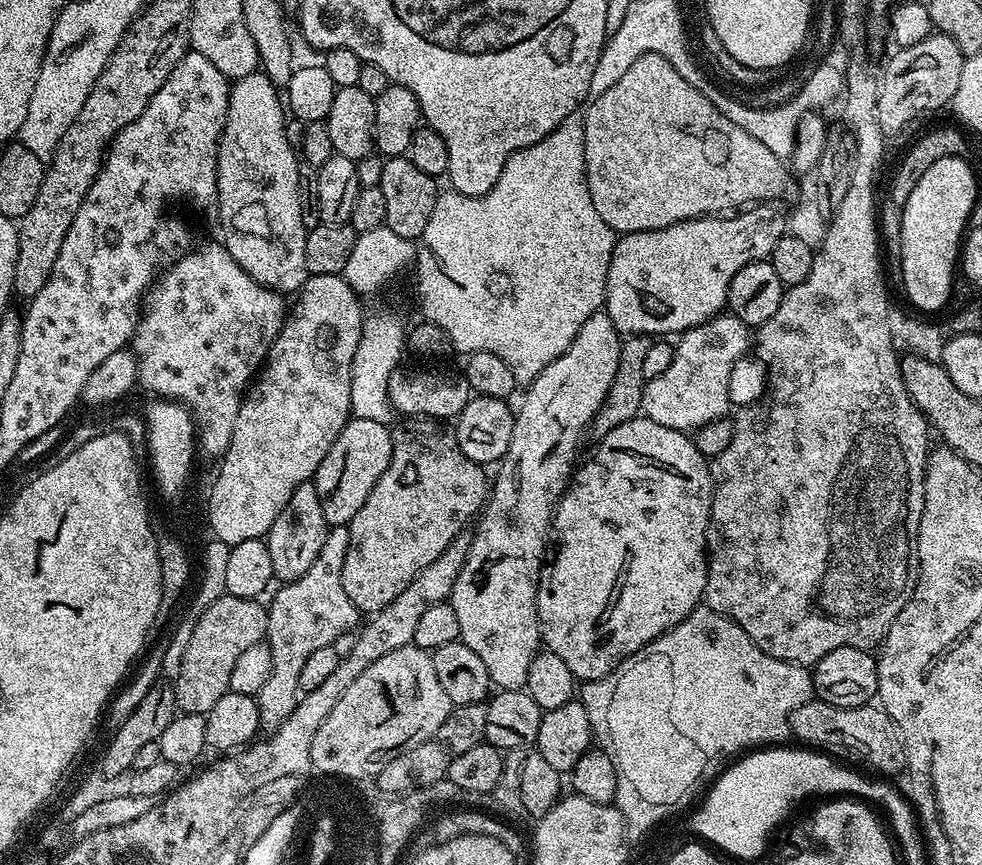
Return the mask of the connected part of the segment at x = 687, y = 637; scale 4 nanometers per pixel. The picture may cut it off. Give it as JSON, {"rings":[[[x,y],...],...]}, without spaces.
{"rings":[[[697,606],[685,620],[678,622],[678,626],[674,626],[669,632],[662,633],[654,642],[642,646],[642,650],[627,656],[610,674],[597,680],[587,681],[583,685],[578,699],[581,704],[586,706],[586,714],[590,714],[590,726],[595,743],[611,756],[616,767],[620,783],[620,788],[616,792],[616,800],[624,802],[628,792],[633,792],[644,796],[644,800],[652,800],[652,804],[664,804],[664,800],[668,800],[668,804],[672,804],[678,810],[684,810],[684,807],[696,795],[699,797],[715,781],[722,766],[727,765],[733,758],[739,757],[749,750],[759,749],[761,746],[776,746],[787,741],[784,739],[789,739],[790,736],[788,730],[790,714],[794,714],[794,710],[798,710],[798,706],[813,699],[813,696],[812,673],[805,665],[791,664],[766,654],[752,641],[750,634],[746,634],[746,630],[742,630],[742,626],[738,626],[731,618],[723,616],[721,612],[715,612],[710,607]]]}

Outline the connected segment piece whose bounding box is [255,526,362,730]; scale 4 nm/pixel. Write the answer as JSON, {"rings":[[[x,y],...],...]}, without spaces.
{"rings":[[[329,527],[326,542],[322,542],[322,550],[318,550],[318,558],[314,558],[310,570],[306,570],[302,578],[281,583],[272,604],[267,605],[266,643],[272,665],[270,678],[266,678],[262,690],[255,697],[256,705],[260,707],[261,729],[275,730],[286,722],[286,718],[290,718],[301,695],[300,675],[302,666],[306,666],[306,658],[310,658],[314,650],[333,647],[337,638],[351,633],[361,623],[360,609],[346,598],[346,590],[342,586],[342,562],[346,562],[349,546],[347,527]]]}

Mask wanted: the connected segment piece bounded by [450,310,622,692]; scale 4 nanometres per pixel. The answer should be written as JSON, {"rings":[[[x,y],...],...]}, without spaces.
{"rings":[[[604,310],[594,313],[582,326],[582,330],[578,330],[578,334],[574,338],[574,342],[570,342],[570,346],[558,358],[554,358],[554,362],[550,362],[550,366],[546,366],[546,370],[542,370],[542,374],[538,374],[538,378],[534,378],[531,384],[527,385],[524,396],[524,401],[521,402],[520,408],[515,409],[514,415],[514,434],[510,438],[510,446],[506,450],[506,454],[495,469],[496,481],[493,479],[490,484],[490,491],[486,497],[486,503],[479,513],[478,519],[475,521],[476,528],[472,532],[472,545],[470,546],[470,554],[466,554],[466,566],[462,566],[462,574],[458,574],[458,578],[454,582],[454,590],[450,597],[450,602],[454,606],[454,614],[458,614],[458,626],[460,627],[460,640],[466,646],[470,646],[470,650],[474,650],[474,654],[478,654],[478,658],[482,658],[482,662],[486,662],[486,674],[490,674],[492,684],[499,691],[506,690],[524,690],[526,689],[526,674],[530,674],[530,662],[534,662],[536,653],[541,651],[542,641],[540,638],[540,623],[538,622],[538,614],[536,613],[536,591],[538,590],[538,582],[540,581],[540,569],[546,563],[546,548],[544,552],[544,535],[549,535],[552,527],[552,518],[556,515],[556,504],[564,495],[564,491],[568,488],[568,481],[574,475],[574,469],[577,467],[578,459],[576,460],[576,451],[580,448],[580,439],[592,427],[592,420],[598,414],[598,410],[602,406],[602,402],[606,398],[606,394],[610,390],[610,386],[614,382],[614,370],[618,370],[618,354],[620,353],[620,345],[622,336],[617,332],[614,324],[607,316]]]}

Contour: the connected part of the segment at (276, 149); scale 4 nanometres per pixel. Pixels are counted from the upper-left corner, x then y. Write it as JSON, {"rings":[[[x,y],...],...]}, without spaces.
{"rings":[[[263,71],[237,79],[228,93],[228,125],[220,135],[218,166],[220,167],[220,232],[224,248],[262,286],[281,294],[299,293],[310,273],[306,266],[306,238],[308,229],[302,222],[300,205],[300,165],[297,149],[287,142],[286,104],[281,89],[270,82]]]}

